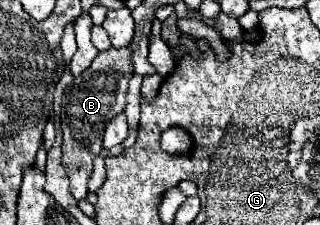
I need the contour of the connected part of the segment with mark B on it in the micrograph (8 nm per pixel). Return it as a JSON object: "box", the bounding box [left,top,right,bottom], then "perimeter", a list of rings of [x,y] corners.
{"box":[62,48,134,201],"perimeter":[[[108,48],[100,52],[90,68],[82,72],[78,78],[72,80],[70,86],[66,86],[62,96],[62,166],[70,178],[70,192],[79,201],[85,199],[89,193],[88,180],[92,172],[92,162],[102,150],[102,128],[124,110],[126,106],[126,90],[128,82],[134,76],[134,64],[130,58],[130,48]]]}

